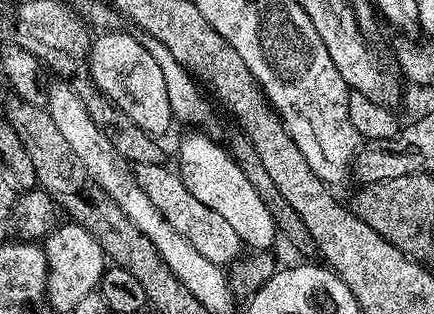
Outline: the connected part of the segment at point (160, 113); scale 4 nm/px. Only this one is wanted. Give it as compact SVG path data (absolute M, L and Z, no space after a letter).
M105 31L92 38L89 51L88 74L105 96L131 119L152 135L160 135L174 120L171 103L167 99L167 83L159 63L151 59L144 44L126 31Z

